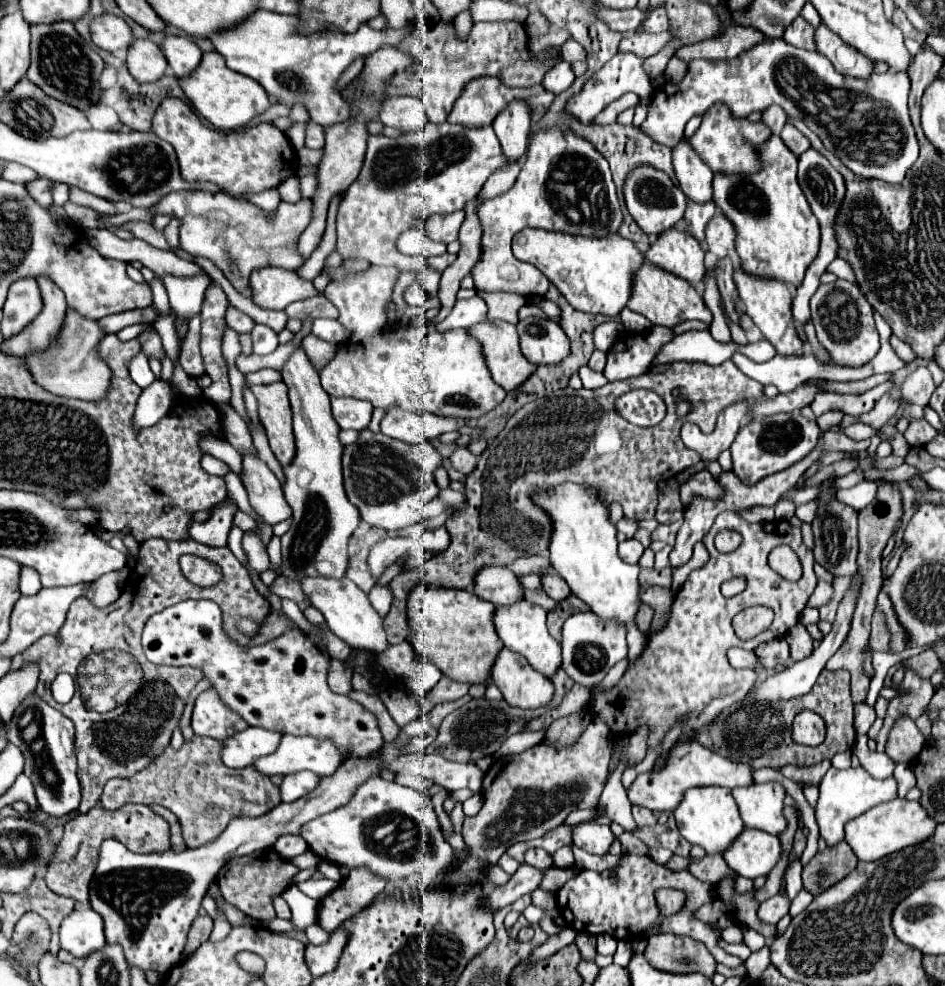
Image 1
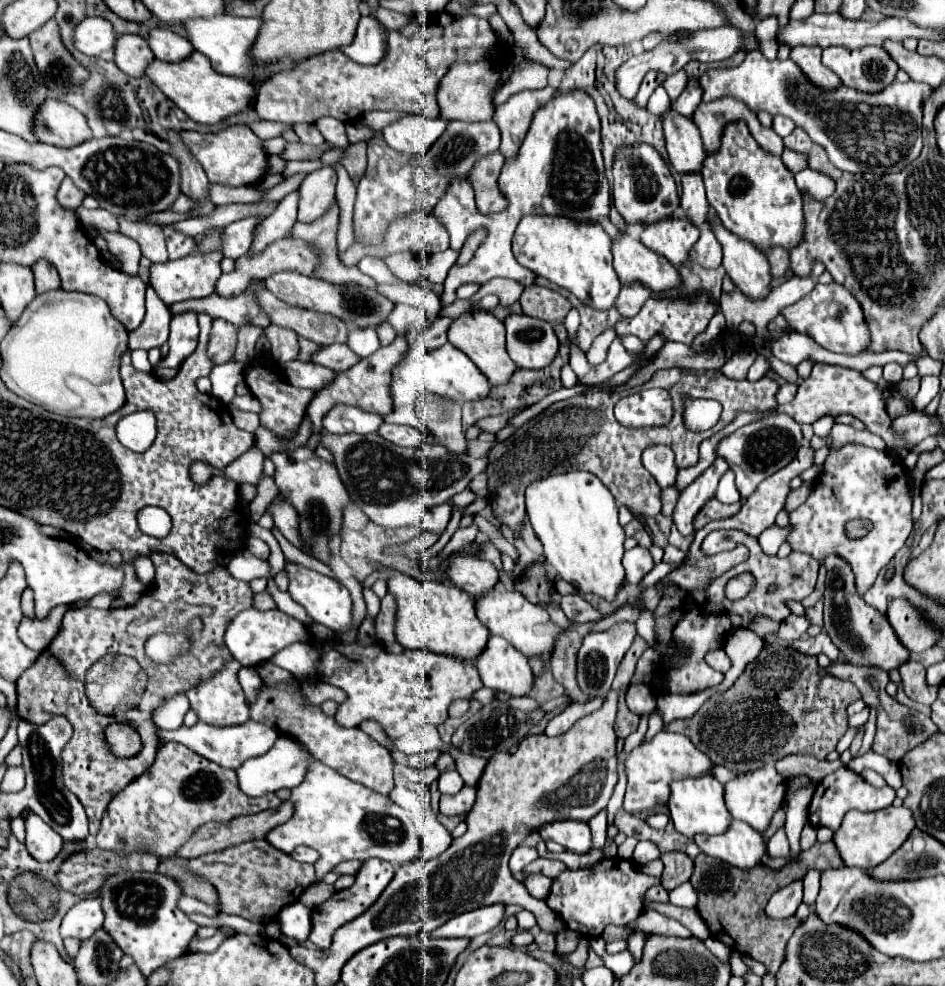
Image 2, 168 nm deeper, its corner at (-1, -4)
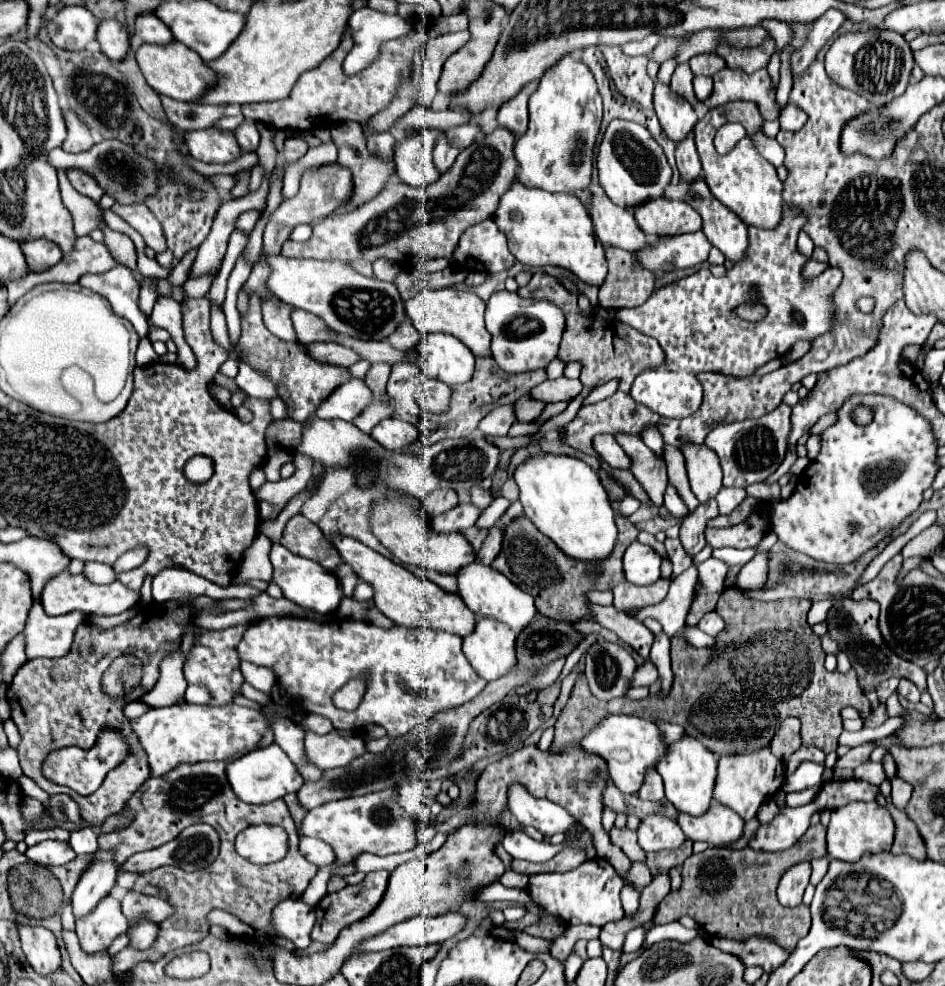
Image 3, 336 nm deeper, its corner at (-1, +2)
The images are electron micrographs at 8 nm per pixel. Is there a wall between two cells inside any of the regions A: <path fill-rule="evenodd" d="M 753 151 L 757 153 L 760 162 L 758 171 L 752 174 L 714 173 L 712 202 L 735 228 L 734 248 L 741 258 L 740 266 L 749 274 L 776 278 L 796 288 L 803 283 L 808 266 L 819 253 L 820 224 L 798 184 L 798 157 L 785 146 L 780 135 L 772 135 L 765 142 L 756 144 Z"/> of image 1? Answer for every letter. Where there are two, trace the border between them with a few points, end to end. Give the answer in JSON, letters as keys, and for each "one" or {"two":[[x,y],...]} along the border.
{"A":"one"}

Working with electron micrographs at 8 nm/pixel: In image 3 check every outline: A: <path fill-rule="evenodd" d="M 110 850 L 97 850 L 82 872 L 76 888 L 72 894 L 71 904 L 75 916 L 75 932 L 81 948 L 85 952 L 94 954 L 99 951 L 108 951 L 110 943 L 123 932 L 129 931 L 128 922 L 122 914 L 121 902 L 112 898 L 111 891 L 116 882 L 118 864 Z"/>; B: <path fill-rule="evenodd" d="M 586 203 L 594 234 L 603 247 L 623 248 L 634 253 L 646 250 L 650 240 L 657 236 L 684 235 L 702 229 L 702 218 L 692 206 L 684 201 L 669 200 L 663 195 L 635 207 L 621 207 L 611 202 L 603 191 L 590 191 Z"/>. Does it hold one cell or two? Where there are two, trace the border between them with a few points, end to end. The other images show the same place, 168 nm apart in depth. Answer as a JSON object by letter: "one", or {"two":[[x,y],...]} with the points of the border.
{"A":{"two":[[110,894],[108,893],[87,914],[76,918]]},"B":{"two":[[633,207],[635,222],[650,239]]}}

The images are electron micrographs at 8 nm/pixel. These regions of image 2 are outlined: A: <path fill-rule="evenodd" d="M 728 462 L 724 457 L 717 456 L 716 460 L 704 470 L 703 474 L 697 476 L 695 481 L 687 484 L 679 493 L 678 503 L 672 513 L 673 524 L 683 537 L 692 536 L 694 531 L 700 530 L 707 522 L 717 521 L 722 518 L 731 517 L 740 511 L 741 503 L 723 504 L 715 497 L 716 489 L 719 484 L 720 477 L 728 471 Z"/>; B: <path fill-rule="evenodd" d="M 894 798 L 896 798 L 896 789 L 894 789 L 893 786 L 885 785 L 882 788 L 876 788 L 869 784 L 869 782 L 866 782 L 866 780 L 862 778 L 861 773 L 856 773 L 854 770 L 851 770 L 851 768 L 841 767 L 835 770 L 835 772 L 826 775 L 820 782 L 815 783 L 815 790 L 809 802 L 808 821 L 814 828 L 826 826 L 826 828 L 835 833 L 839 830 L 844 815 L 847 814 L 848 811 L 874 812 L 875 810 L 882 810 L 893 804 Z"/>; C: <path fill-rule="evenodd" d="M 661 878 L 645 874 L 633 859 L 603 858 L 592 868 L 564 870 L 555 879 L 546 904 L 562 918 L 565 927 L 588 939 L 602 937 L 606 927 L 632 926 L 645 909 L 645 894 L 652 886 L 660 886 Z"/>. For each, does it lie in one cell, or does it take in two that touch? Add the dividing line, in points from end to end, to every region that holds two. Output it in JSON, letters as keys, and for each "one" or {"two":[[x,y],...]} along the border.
{"A":{"two":[[714,497],[711,497],[692,518],[692,526],[695,530]]},"B":"one","C":"one"}

